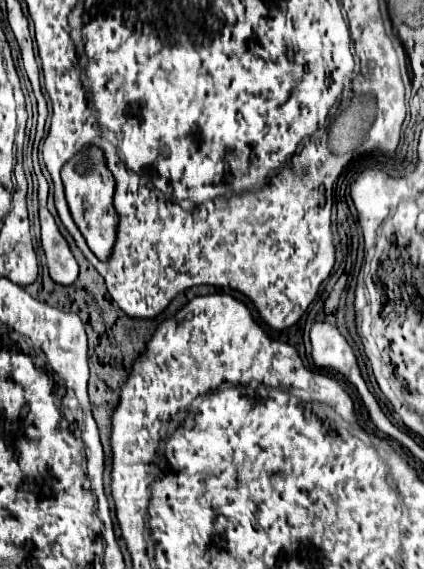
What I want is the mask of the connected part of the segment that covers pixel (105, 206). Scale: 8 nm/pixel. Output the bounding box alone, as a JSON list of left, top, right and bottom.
[61,147,119,261]

